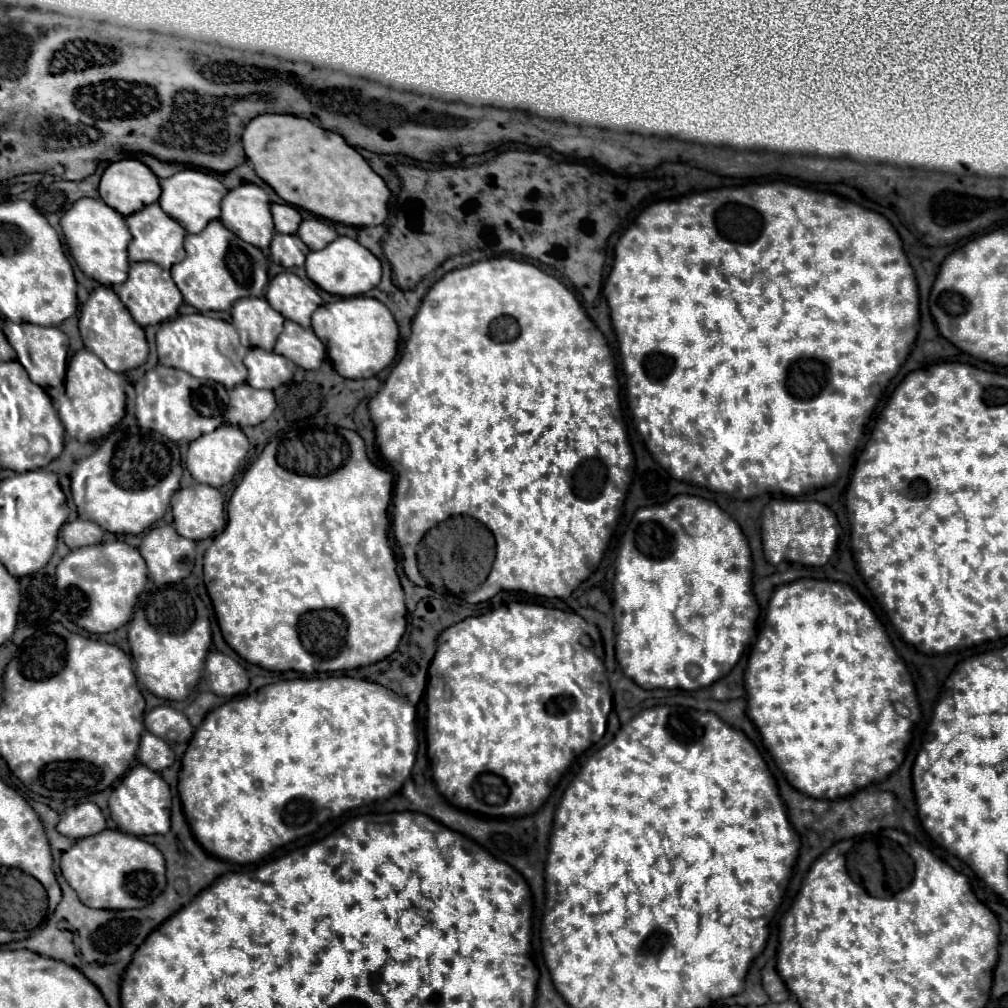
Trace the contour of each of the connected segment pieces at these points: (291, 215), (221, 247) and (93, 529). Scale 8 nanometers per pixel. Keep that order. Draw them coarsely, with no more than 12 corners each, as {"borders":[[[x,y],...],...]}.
{"borders":[[[271,205],[275,231],[295,233],[301,215],[291,205]],[[221,221],[185,237],[171,267],[185,303],[227,311],[253,295],[227,265],[235,239]],[[75,519],[61,537],[69,549],[101,543],[97,523]]]}

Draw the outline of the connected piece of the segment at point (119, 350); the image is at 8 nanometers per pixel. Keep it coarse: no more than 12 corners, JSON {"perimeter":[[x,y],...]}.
{"perimeter":[[99,285],[81,307],[85,349],[111,371],[147,361],[143,327]]}

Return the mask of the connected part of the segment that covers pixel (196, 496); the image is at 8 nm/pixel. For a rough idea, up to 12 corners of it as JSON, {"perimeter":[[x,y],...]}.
{"perimeter":[[211,485],[179,489],[175,529],[191,541],[225,527],[223,495]]}

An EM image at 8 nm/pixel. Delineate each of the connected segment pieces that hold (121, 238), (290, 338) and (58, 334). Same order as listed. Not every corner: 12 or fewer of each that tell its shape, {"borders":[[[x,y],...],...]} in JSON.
{"borders":[[[85,197],[61,217],[71,257],[109,287],[127,279],[121,213]],[[287,319],[275,353],[319,369],[325,345],[313,329]],[[3,323],[31,381],[61,387],[69,339],[59,327]]]}

